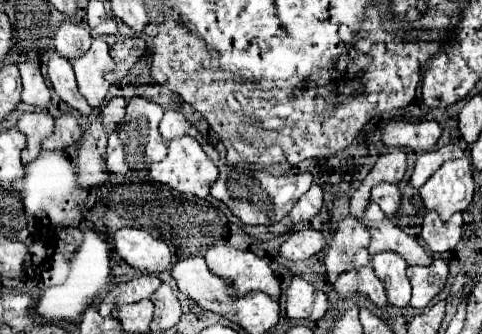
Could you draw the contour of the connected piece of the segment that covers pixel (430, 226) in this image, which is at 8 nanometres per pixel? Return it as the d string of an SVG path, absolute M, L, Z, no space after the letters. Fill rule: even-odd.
M427 211L423 219L421 237L425 239L433 253L453 251L461 239L461 227L463 227L461 213L455 213L449 221L441 221L435 211Z

